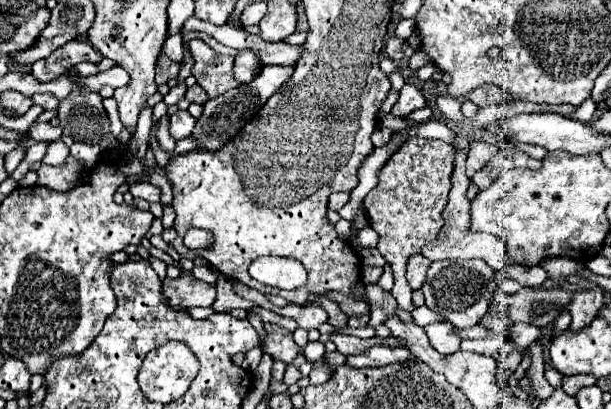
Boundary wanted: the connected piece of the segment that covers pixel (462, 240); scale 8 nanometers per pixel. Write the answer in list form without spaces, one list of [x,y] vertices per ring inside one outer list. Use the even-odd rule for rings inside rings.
[[[461,151],[457,157],[455,157],[455,169],[453,169],[453,189],[449,193],[449,201],[447,201],[447,207],[443,209],[443,229],[439,231],[439,235],[427,243],[427,247],[423,247],[423,255],[429,259],[429,261],[439,261],[439,259],[449,259],[449,261],[459,261],[459,259],[483,259],[487,261],[489,267],[493,269],[503,269],[503,267],[511,267],[511,265],[517,265],[515,259],[511,259],[507,255],[507,247],[503,247],[503,241],[497,239],[497,237],[485,237],[481,233],[473,233],[469,231],[469,201],[465,197],[465,191],[469,187],[469,177],[465,175],[465,157],[467,157],[467,151]]]

